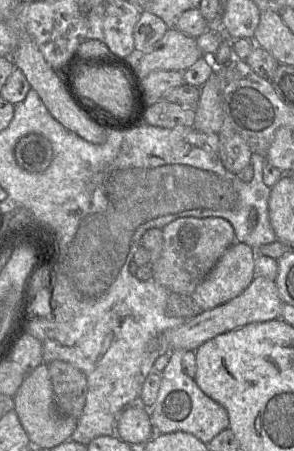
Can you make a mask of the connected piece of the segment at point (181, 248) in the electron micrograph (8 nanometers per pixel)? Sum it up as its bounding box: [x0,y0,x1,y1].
[152,217,236,296]

